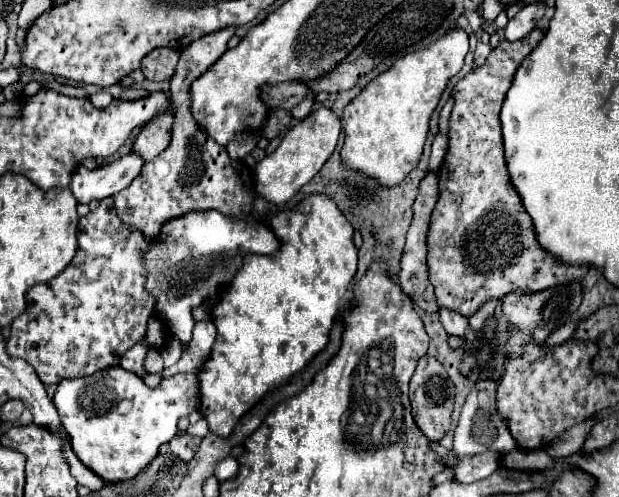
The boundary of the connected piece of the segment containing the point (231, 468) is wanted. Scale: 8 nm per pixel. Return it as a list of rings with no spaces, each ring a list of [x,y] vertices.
[[[234,457],[224,459],[224,461],[216,467],[214,475],[220,477],[220,481],[230,481],[230,479],[234,479],[234,477],[238,475],[238,461],[236,461]]]

